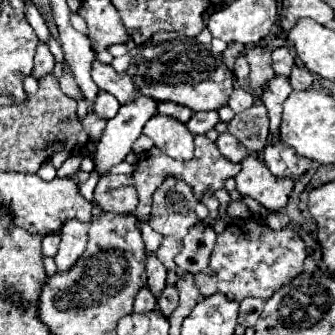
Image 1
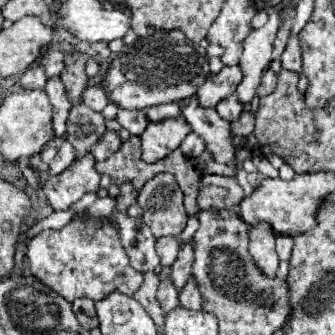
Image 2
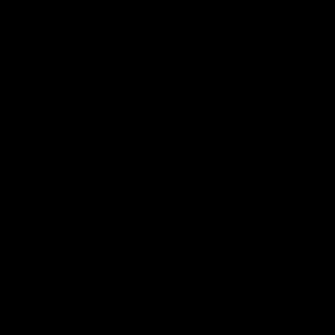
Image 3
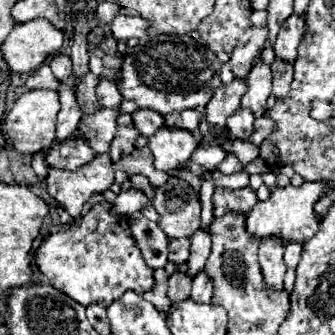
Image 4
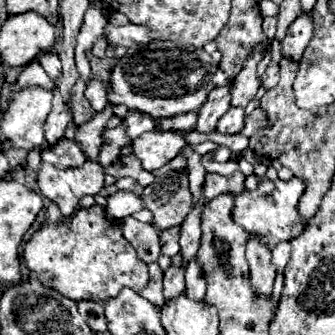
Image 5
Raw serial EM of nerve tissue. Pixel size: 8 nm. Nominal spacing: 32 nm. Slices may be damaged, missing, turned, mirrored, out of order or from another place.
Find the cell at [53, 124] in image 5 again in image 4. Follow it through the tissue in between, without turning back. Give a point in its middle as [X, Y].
[71, 113]

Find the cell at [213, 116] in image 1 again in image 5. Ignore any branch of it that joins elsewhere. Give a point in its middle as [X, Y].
[137, 124]

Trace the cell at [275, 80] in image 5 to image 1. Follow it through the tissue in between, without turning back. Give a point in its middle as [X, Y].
[67, 84]

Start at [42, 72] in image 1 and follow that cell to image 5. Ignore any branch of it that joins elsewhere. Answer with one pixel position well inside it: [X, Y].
[300, 32]

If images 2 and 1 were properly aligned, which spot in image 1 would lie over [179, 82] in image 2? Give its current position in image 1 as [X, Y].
[155, 82]

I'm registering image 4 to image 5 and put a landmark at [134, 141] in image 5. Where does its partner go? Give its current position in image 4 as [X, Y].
[147, 137]

